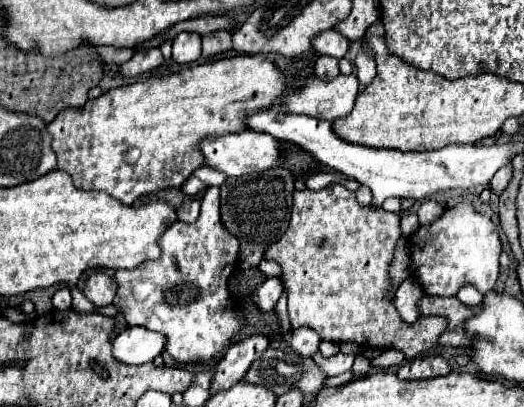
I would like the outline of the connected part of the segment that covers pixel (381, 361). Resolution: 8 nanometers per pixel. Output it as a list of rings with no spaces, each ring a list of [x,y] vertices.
[[[385,349],[381,351],[377,357],[369,359],[369,363],[373,367],[379,367],[379,369],[385,369],[385,371],[395,371],[399,369],[399,365],[405,361],[405,355],[401,351],[395,351],[395,349]]]

